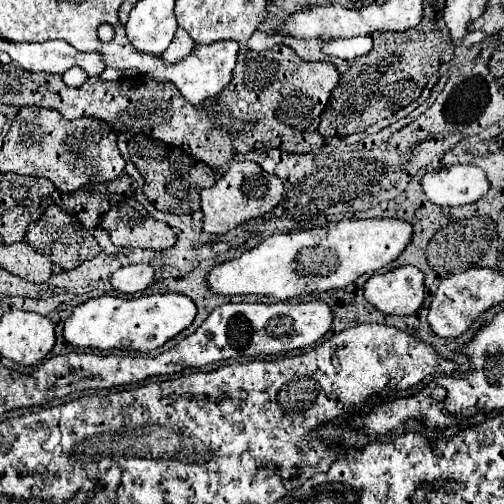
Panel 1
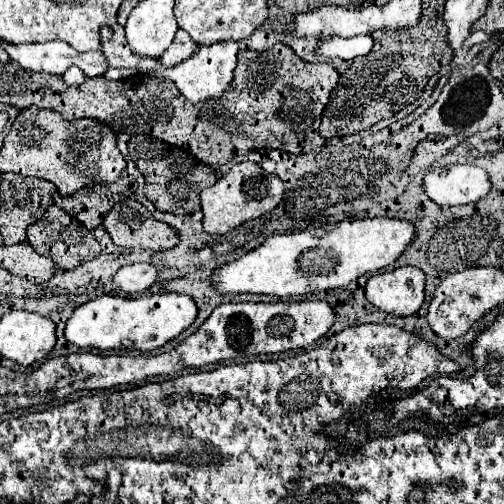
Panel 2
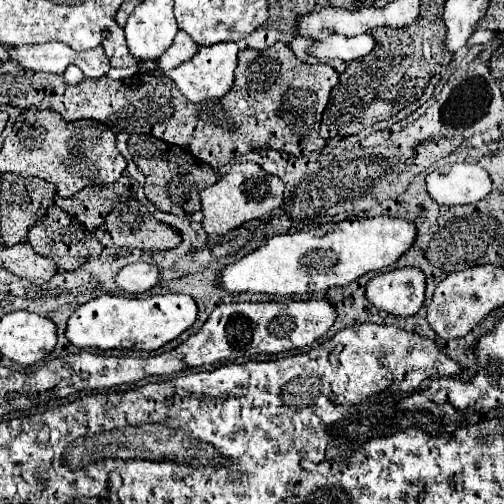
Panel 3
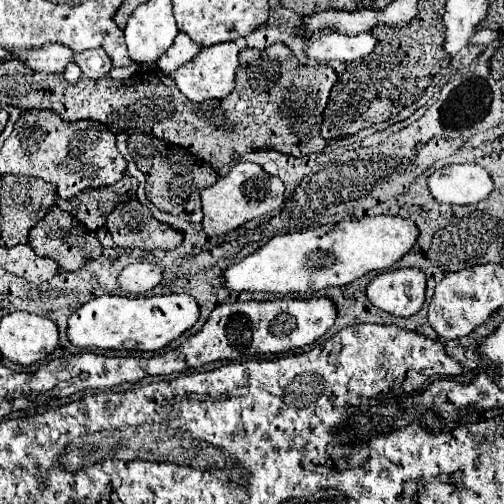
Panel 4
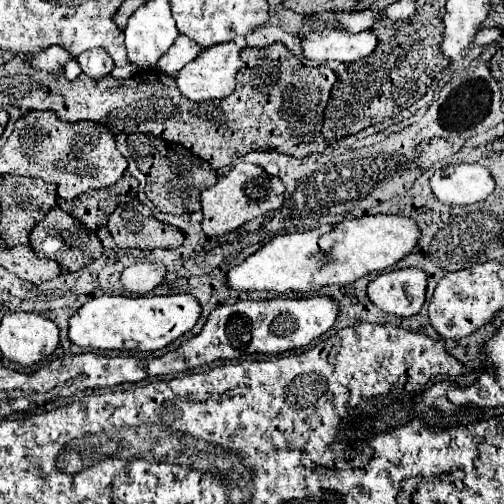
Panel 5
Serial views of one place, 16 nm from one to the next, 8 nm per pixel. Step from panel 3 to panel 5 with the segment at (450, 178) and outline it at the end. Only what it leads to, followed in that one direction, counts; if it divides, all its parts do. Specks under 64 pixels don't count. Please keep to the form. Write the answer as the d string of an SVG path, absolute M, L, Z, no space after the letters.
M452 164L432 174L430 188L442 204L474 204L490 196L494 180L480 164Z

